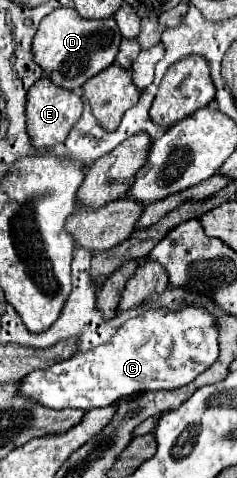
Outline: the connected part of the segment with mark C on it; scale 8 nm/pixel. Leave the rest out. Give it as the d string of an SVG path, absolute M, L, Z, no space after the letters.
M187 306L179 312L151 308L121 324L107 344L27 374L19 382L19 394L53 410L79 408L89 412L111 406L121 396L185 386L195 380L197 374L207 370L217 356L215 318L207 310L197 306Z

